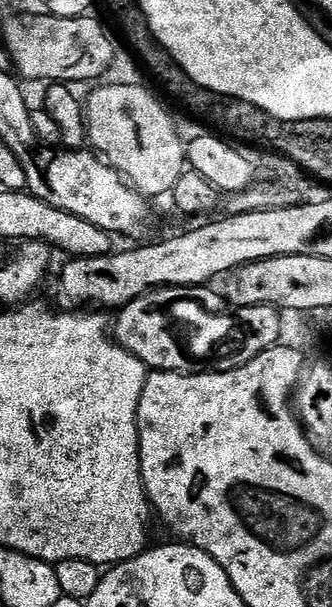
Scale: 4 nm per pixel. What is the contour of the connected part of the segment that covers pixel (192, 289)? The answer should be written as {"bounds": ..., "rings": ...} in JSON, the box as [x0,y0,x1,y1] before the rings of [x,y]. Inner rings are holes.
{"bounds":[112,285,224,373],"rings":[[[192,285],[189,287],[167,287],[165,289],[151,289],[150,292],[132,299],[132,303],[123,305],[117,310],[112,321],[112,336],[118,346],[140,359],[140,363],[146,365],[147,370],[159,373],[184,373],[187,372],[187,354],[183,346],[178,346],[174,333],[170,330],[172,318],[168,312],[170,306],[178,300],[191,300],[198,303],[206,315],[221,314],[224,307],[224,297],[218,289],[205,285]]]}

